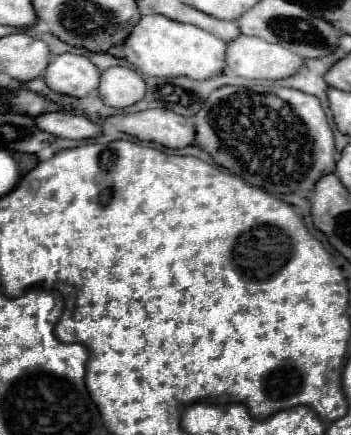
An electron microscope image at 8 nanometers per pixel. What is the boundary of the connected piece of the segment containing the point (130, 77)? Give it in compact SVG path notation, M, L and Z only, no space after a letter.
M109 67L101 73L97 95L101 101L115 109L125 109L143 99L145 83L131 67Z

